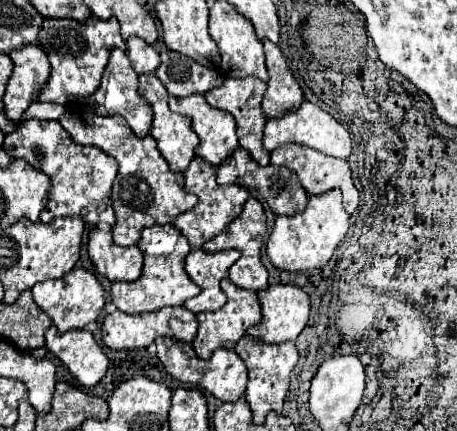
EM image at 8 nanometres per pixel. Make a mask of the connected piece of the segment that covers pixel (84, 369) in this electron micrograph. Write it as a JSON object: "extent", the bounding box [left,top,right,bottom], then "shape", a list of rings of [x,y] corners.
{"extent":[45,326,109,388],"shape":[[[51,326],[45,334],[47,348],[67,366],[71,376],[85,388],[93,388],[107,372],[109,358],[87,330],[59,334]]]}

